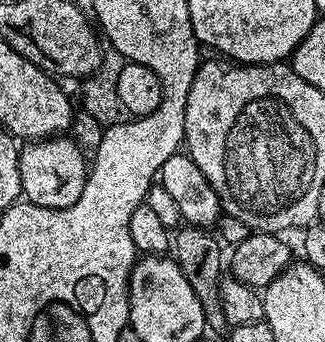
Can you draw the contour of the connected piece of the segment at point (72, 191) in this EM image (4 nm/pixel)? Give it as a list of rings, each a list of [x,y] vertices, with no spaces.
[[[52,137],[31,141],[20,150],[22,198],[33,205],[49,209],[65,209],[81,197],[89,170],[88,160],[83,151],[70,137]]]

